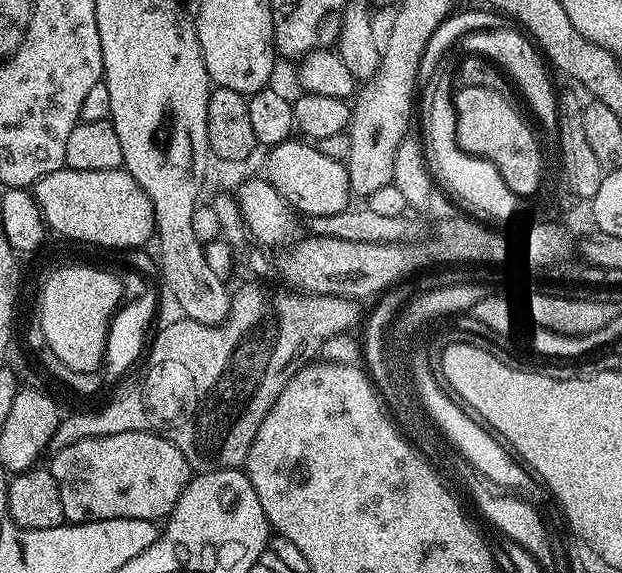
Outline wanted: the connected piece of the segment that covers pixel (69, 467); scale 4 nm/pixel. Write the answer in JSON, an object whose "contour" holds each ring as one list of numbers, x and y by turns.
{"contour":[[116,432,108,436,85,438,76,444,68,444,68,448,57,451,53,457,48,462,48,469,60,488,60,504,64,504,64,516,70,524,117,518,148,520,152,523,165,520,169,518,172,508,176,508,176,500,180,500,180,494,192,477,188,460,184,460,180,448,148,432]]}

